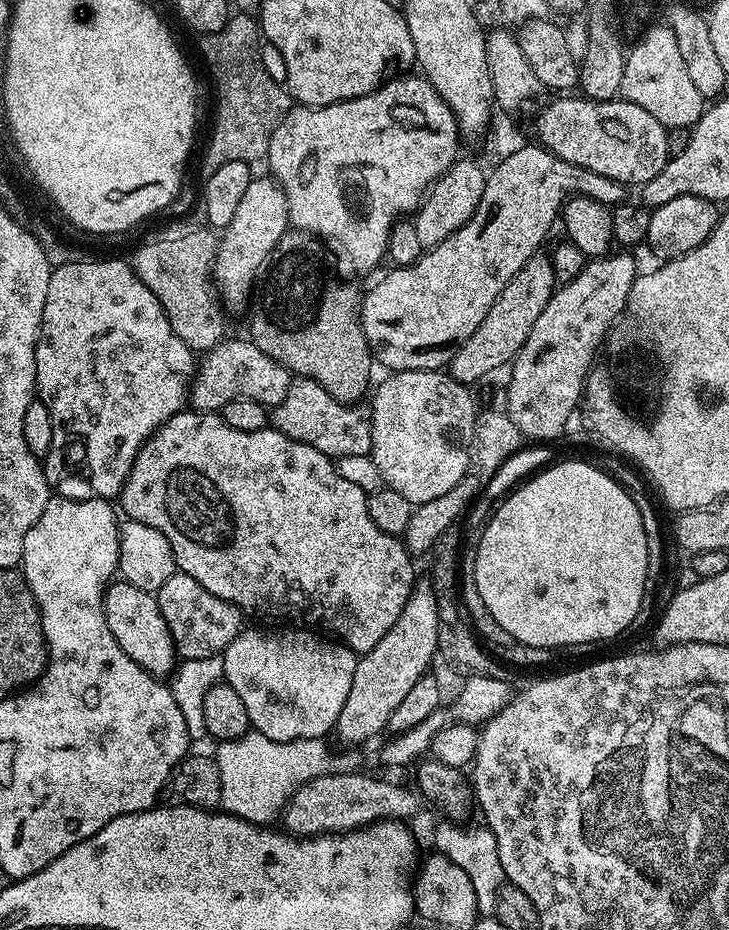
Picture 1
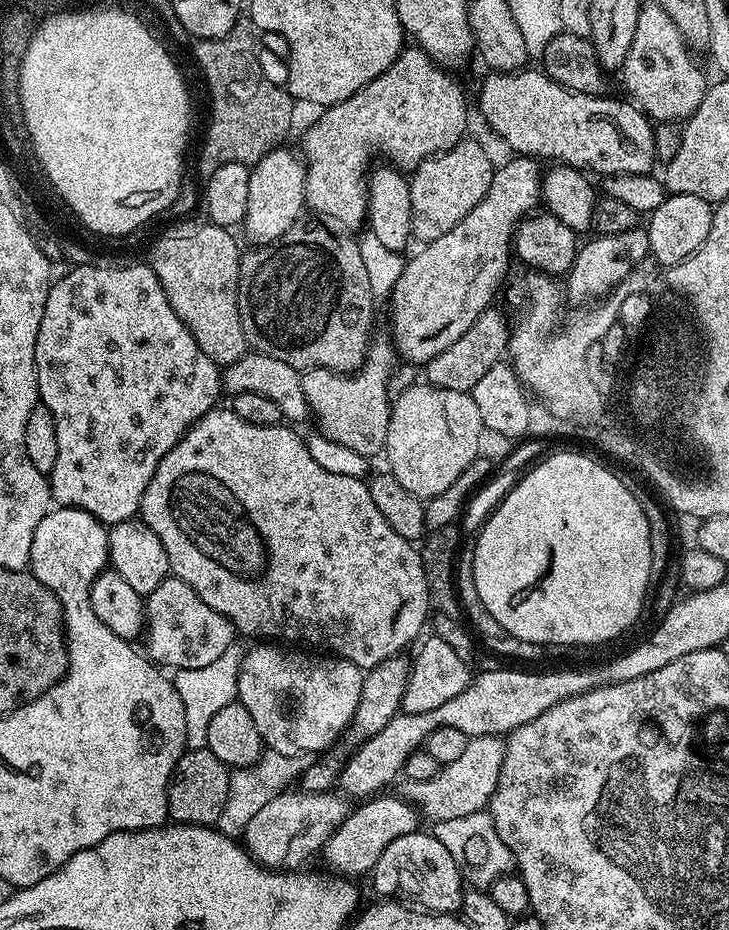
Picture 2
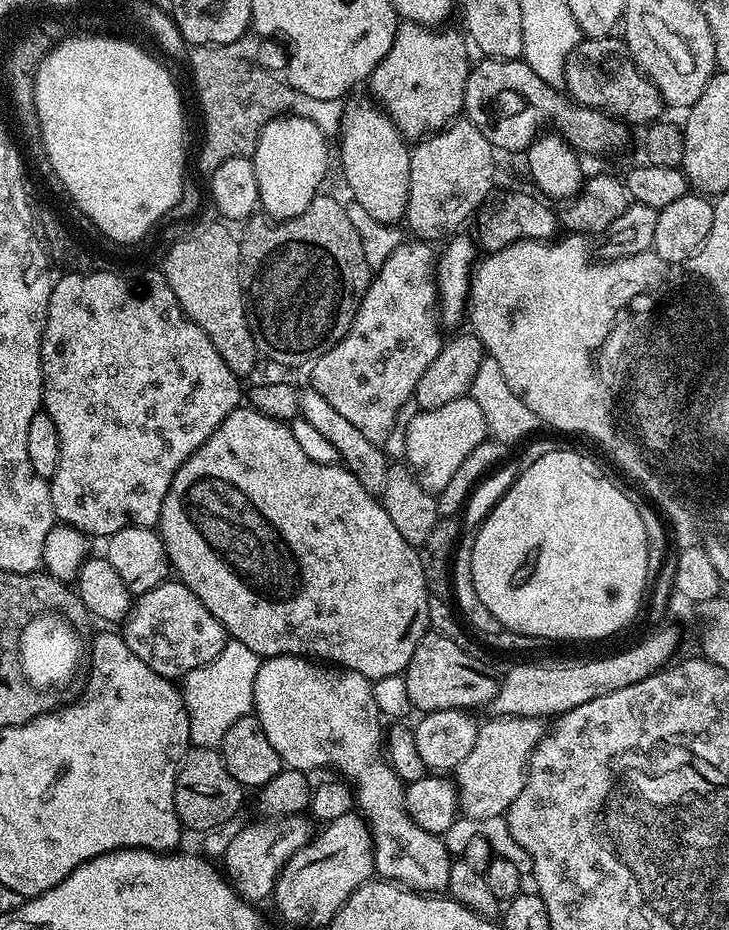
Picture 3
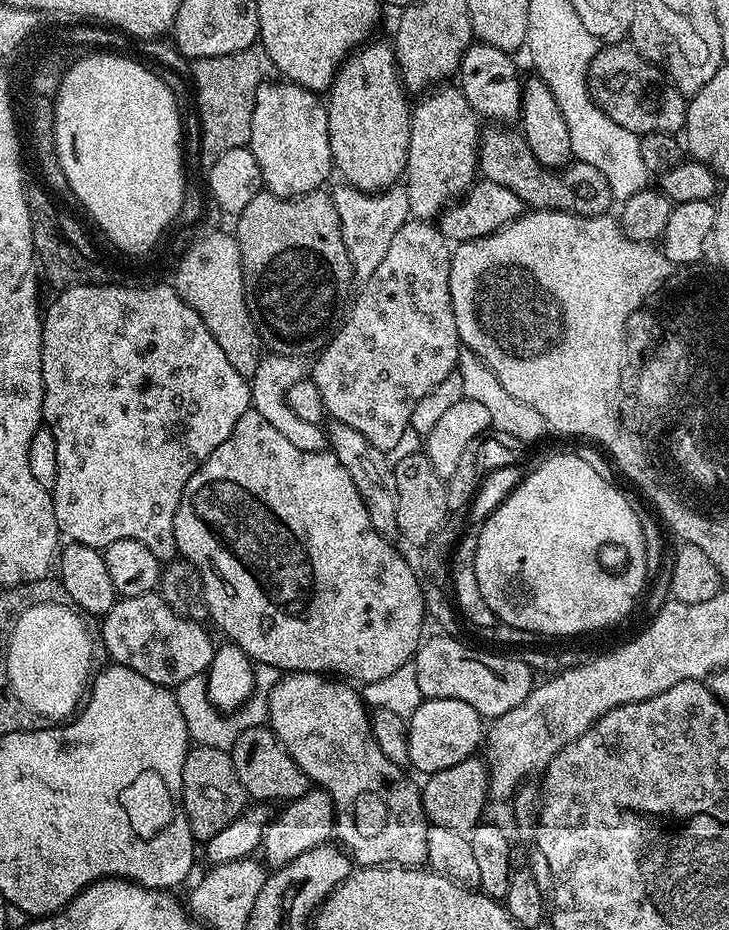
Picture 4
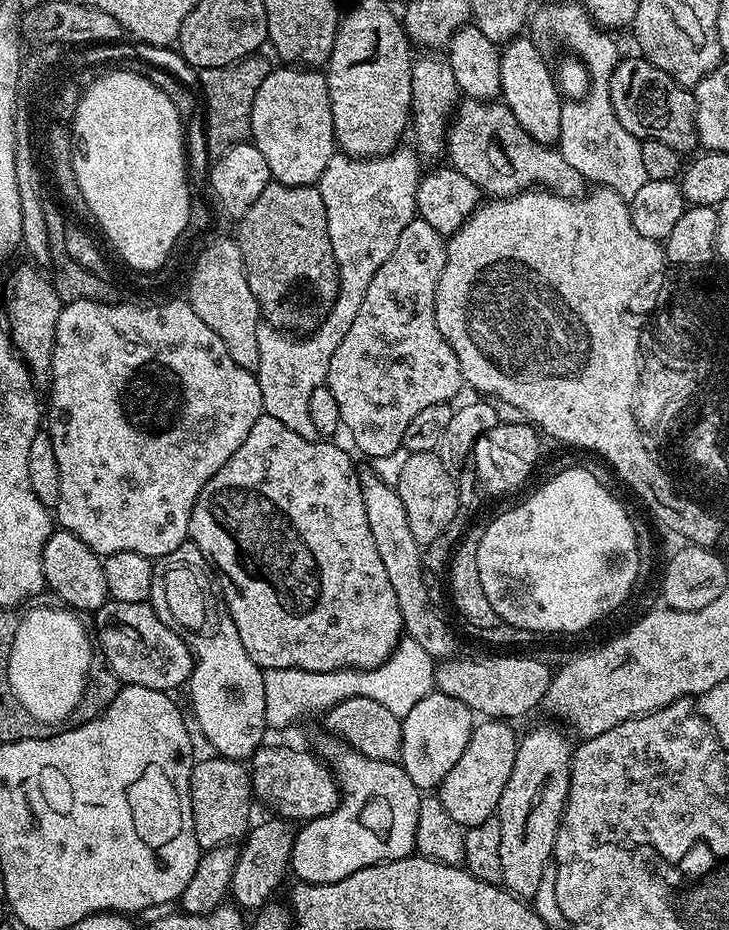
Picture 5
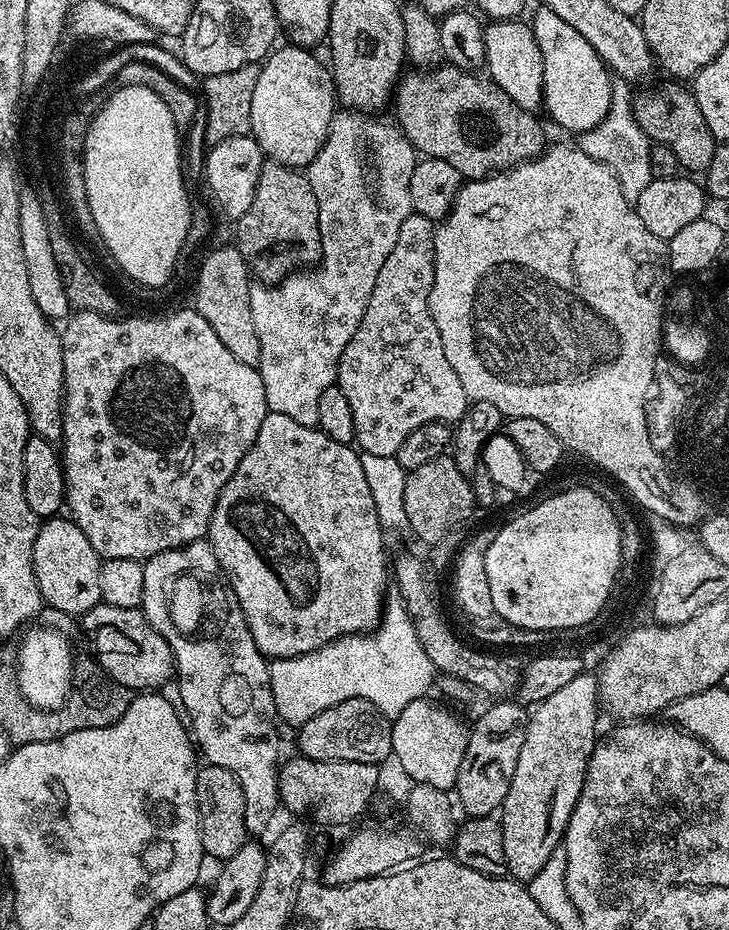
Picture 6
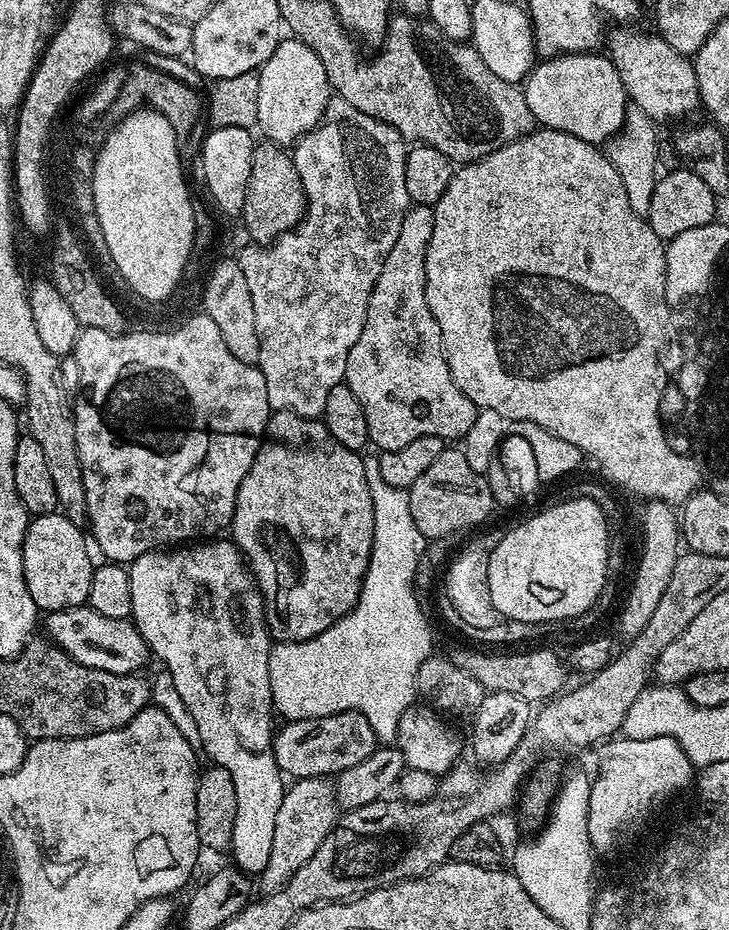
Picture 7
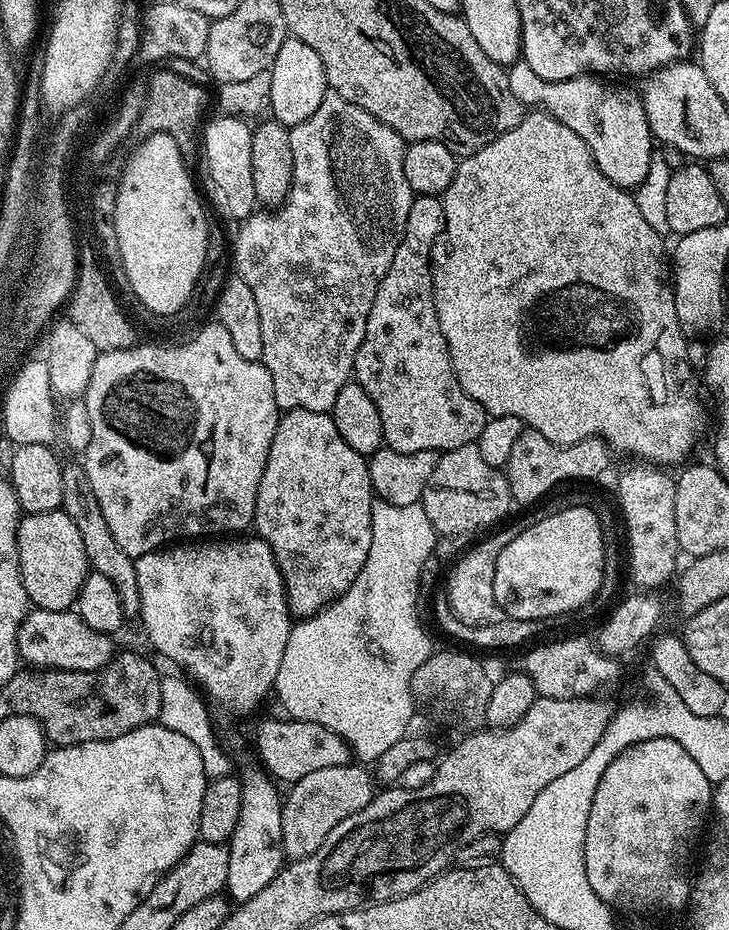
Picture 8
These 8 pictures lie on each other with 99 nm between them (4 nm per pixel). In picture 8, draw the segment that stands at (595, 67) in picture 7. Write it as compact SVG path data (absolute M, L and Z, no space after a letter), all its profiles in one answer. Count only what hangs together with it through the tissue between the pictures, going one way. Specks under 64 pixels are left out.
M523 62L511 65L507 74L514 98L525 106L543 106L562 126L570 126L570 130L586 142L598 170L602 170L606 178L629 190L635 190L642 178L646 178L654 155L654 137L639 91L631 92L620 84L607 84L607 79L591 74L564 81L546 81Z

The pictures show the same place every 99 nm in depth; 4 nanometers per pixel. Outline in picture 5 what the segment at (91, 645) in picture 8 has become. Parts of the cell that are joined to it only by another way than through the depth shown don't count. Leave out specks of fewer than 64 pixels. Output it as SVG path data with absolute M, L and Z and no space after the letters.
M109 598L97 612L94 640L98 645L103 663L111 668L114 675L124 684L146 686L150 690L171 693L172 688L187 685L192 677L192 652L187 642L152 608L151 603L118 602Z

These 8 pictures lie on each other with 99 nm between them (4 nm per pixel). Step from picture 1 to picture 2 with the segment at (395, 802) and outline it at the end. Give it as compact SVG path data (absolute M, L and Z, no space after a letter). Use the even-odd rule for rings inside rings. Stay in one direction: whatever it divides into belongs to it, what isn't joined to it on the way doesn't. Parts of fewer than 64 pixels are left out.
M473 736L466 751L458 757L458 762L450 762L441 767L440 773L429 780L399 781L398 795L418 810L422 810L429 821L463 818L475 812L483 812L491 805L492 795L498 786L504 757L504 740L498 736ZM287 790L271 799L250 819L243 830L242 843L257 864L273 870L296 870L307 865L304 863L323 849L324 843L336 833L338 826L342 826L349 811L349 801L335 791Z

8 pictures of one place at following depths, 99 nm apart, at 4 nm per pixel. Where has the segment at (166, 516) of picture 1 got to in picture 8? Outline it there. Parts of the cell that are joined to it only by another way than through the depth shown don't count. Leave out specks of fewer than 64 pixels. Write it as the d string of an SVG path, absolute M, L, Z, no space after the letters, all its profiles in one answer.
M297 408L287 409L281 415L278 426L274 430L274 442L270 442L270 454L266 458L266 470L262 470L262 482L258 482L258 496L254 506L254 525L255 535L265 540L274 550L274 558L278 562L278 570L284 579L284 589L288 595L288 611L293 617L303 618L312 616L316 612L322 611L328 604L333 604L358 578L358 570L366 562L370 554L370 538L372 537L372 506L374 503L374 493L372 483L368 477L368 462L366 457L358 454L358 450L353 450L350 445L338 434L338 426L334 426L331 415L318 410L298 410Z

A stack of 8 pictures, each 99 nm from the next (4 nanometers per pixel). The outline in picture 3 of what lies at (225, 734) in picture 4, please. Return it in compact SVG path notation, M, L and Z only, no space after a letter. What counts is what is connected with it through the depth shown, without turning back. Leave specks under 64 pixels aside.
M229 639L214 662L206 662L206 666L198 666L198 670L190 670L182 677L182 695L190 722L188 738L195 747L216 748L223 742L226 730L253 711L254 678L258 678L261 659L250 646Z

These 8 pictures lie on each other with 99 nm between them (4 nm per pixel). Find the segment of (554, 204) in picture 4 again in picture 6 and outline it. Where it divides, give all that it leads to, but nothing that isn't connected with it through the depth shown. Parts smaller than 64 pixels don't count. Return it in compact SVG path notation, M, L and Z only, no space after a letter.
M447 62L416 71L420 72L408 70L401 75L394 93L394 108L396 104L395 123L417 153L450 162L460 177L469 181L480 180L493 172L502 172L505 168L533 160L544 151L544 128L535 120L537 117L522 110L522 106L518 106L514 98L510 98L510 94L506 94L506 90L502 90L502 86L495 84L491 78L480 77L476 72L467 72L465 68Z

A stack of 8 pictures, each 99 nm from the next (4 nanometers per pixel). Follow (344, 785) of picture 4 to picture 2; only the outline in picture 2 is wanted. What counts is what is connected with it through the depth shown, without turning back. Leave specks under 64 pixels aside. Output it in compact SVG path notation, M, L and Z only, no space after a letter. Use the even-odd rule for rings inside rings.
M272 642L257 643L257 648L248 648L244 653L240 673L238 674L238 690L236 691L238 702L242 706L246 706L246 710L250 710L250 718L254 718L254 726L258 726L258 734L262 737L265 745L273 752L281 752L284 755L298 756L301 754L309 754L308 752L316 752L312 754L323 754L333 747L343 737L356 716L356 711L360 705L362 698L362 682L364 681L364 672L354 666L354 662L342 660L339 656L331 654L316 654L320 656L307 656L304 652L291 652L291 647L277 646ZM417 830L394 838L394 842L390 842L386 850L382 850L382 858L378 858L376 867L372 869L370 881L372 880L374 887L381 888L384 894L388 894L396 880L397 886L409 896L407 899L423 911L437 914L459 913L466 891L466 881L460 872L461 864L431 831L424 831Z

